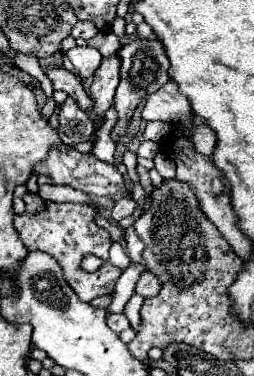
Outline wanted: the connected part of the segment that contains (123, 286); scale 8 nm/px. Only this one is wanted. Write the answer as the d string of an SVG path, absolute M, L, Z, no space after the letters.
M130 264L127 269L123 271L117 280L114 297L112 299L112 312L122 313L126 303L135 292L135 286L140 275L145 269L139 264Z

